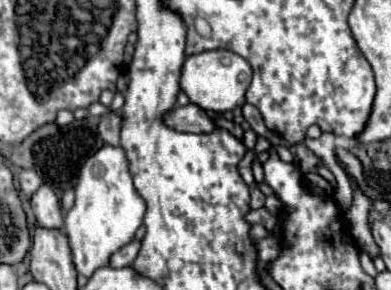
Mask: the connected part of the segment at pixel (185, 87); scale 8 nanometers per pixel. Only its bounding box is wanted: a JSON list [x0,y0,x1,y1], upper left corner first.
[181,51,251,113]

